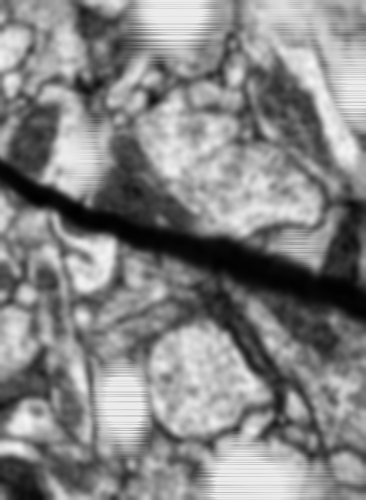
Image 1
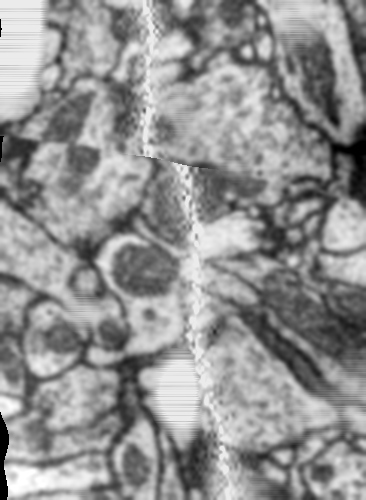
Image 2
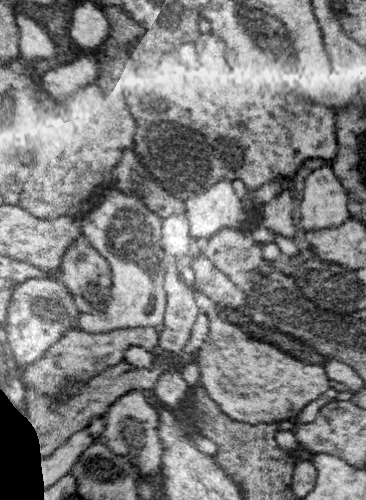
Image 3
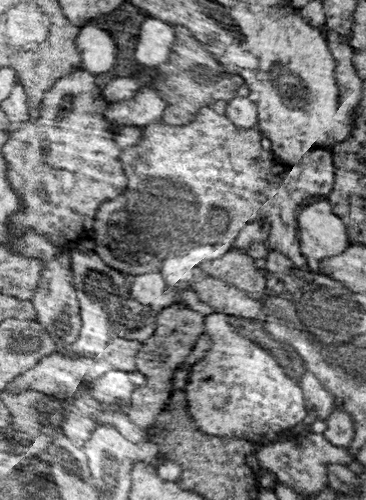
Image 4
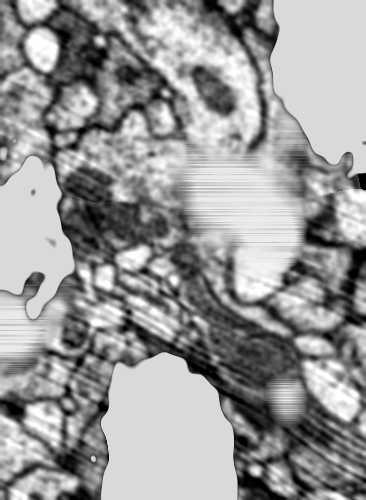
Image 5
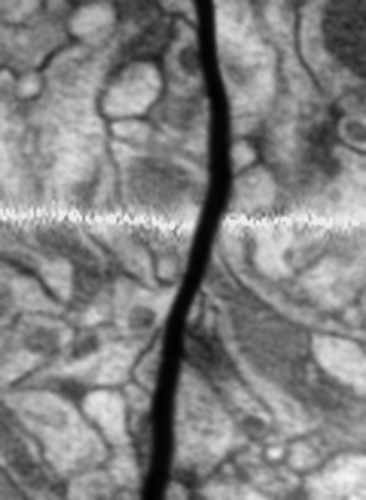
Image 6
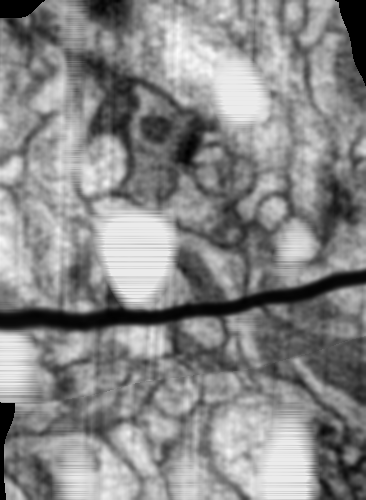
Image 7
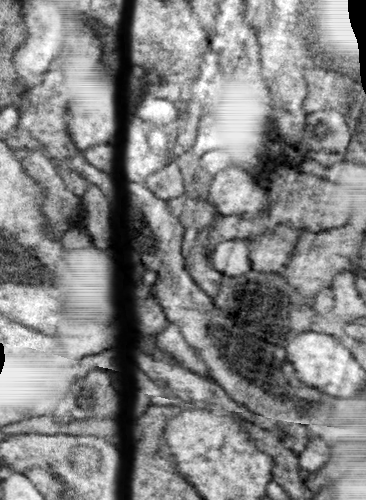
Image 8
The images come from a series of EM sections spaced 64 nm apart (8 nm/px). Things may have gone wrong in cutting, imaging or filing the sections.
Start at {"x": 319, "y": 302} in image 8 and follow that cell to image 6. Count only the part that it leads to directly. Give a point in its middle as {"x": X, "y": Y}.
{"x": 351, "y": 315}

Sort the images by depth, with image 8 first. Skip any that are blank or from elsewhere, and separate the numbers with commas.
8, 7, 6, 5, 4, 3, 2, 1

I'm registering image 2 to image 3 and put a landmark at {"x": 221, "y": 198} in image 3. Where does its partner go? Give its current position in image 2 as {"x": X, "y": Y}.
{"x": 231, "y": 226}

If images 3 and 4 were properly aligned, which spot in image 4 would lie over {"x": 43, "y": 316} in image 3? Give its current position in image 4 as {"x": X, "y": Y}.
{"x": 17, "y": 347}

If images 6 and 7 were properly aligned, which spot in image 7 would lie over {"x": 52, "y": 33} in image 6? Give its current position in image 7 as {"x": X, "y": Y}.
{"x": 26, "y": 115}

